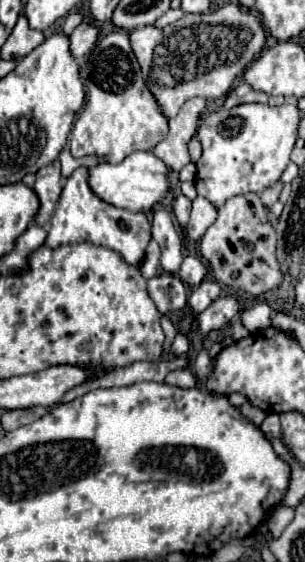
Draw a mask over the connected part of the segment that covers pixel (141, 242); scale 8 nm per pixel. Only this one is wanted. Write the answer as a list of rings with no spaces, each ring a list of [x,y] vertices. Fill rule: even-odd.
[[[76,169],[66,179],[60,201],[50,219],[50,229],[48,229],[48,237],[46,237],[46,245],[50,249],[56,249],[60,245],[74,245],[74,243],[92,243],[98,247],[112,249],[114,253],[120,253],[120,257],[128,265],[138,267],[142,263],[144,251],[150,243],[150,221],[144,213],[138,215],[128,209],[118,209],[114,205],[100,201],[88,185],[88,171]]]

